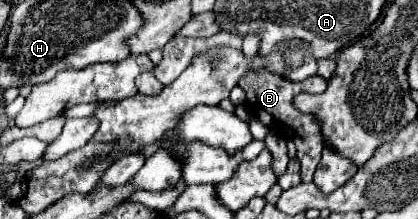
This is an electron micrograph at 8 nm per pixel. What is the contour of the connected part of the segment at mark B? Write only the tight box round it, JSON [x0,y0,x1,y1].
[240,73,328,183]

